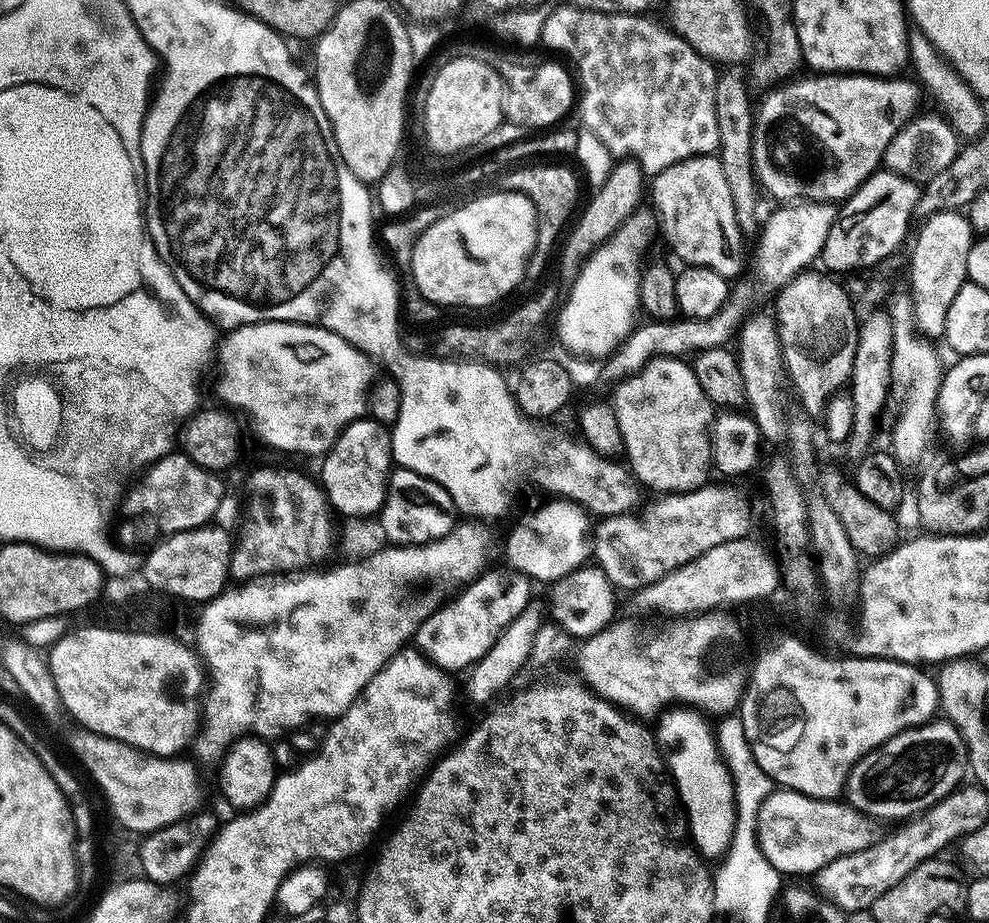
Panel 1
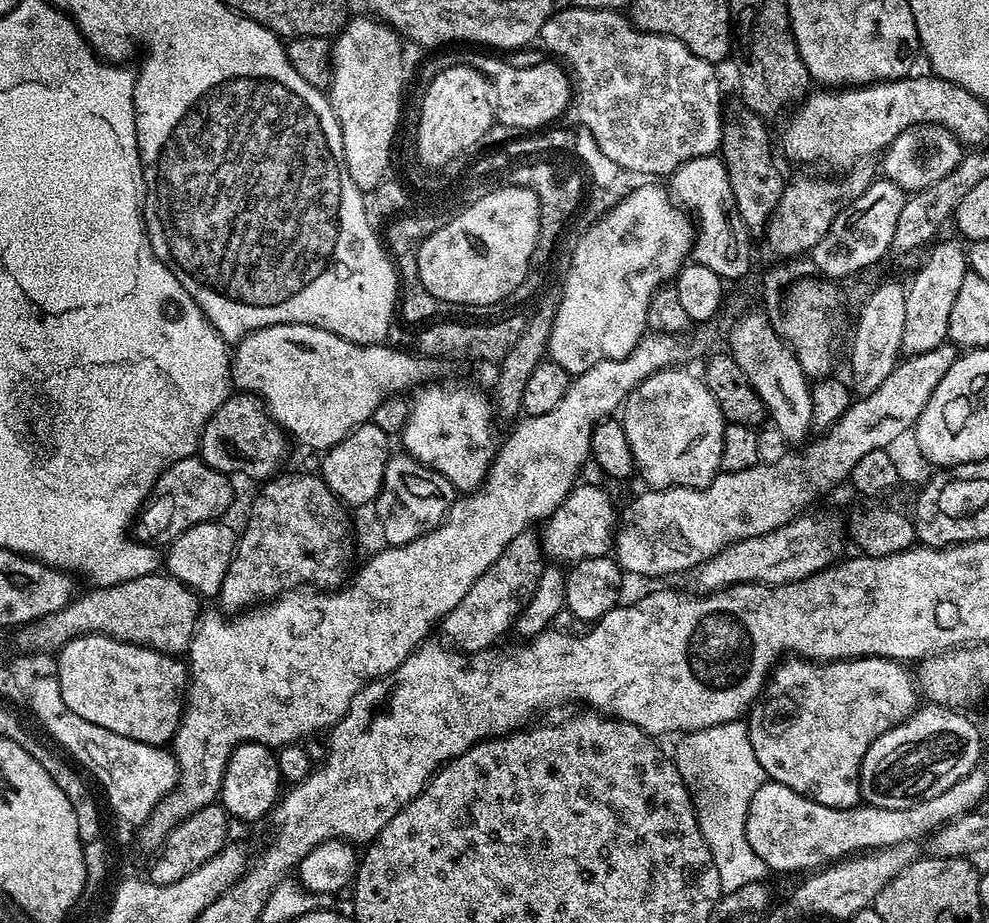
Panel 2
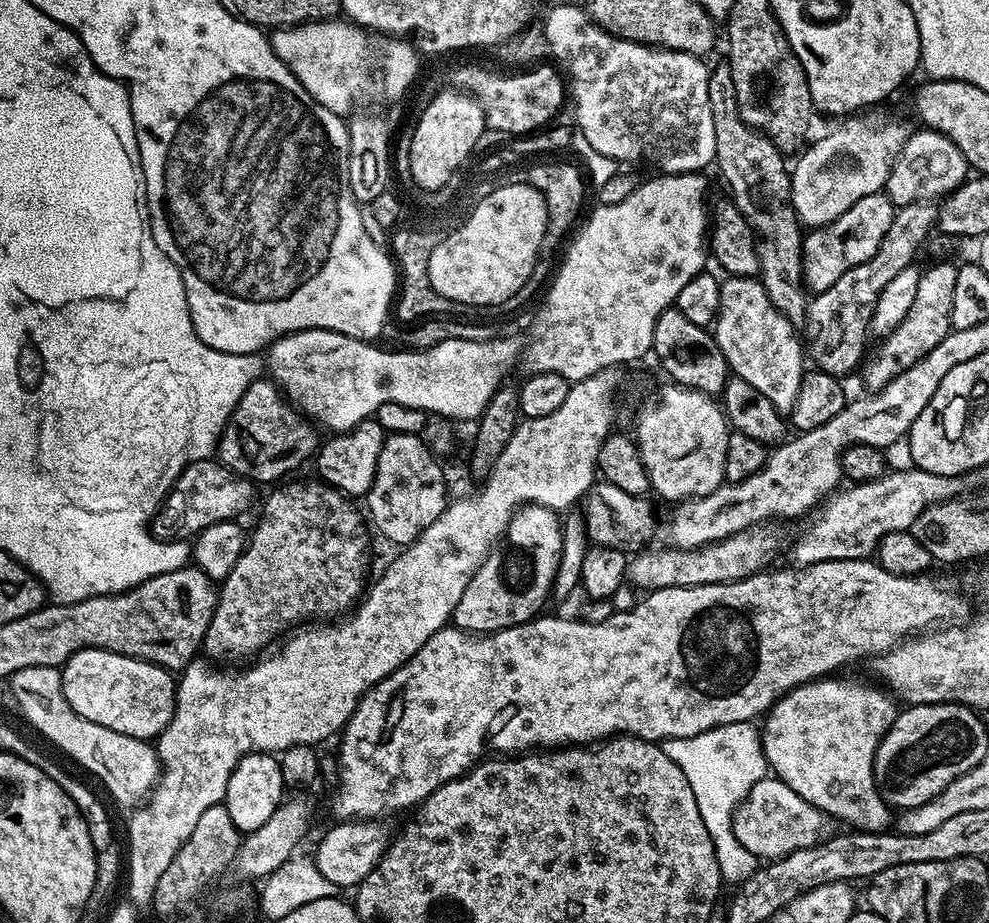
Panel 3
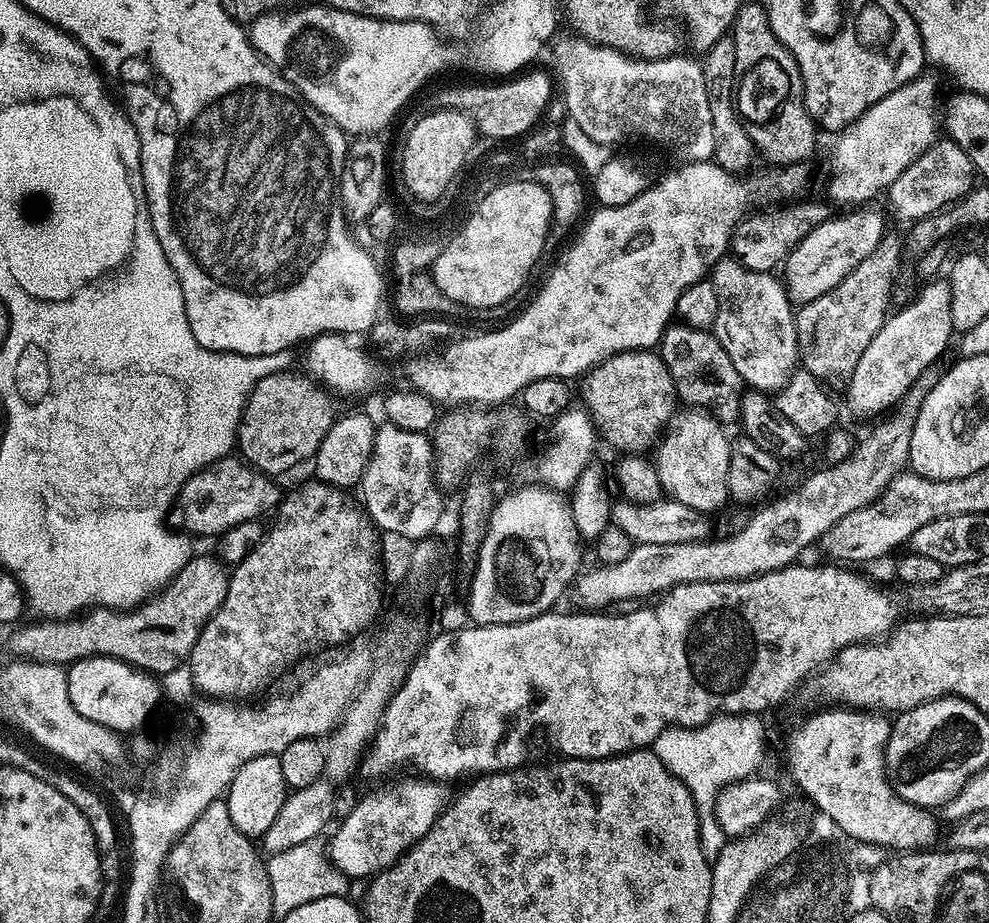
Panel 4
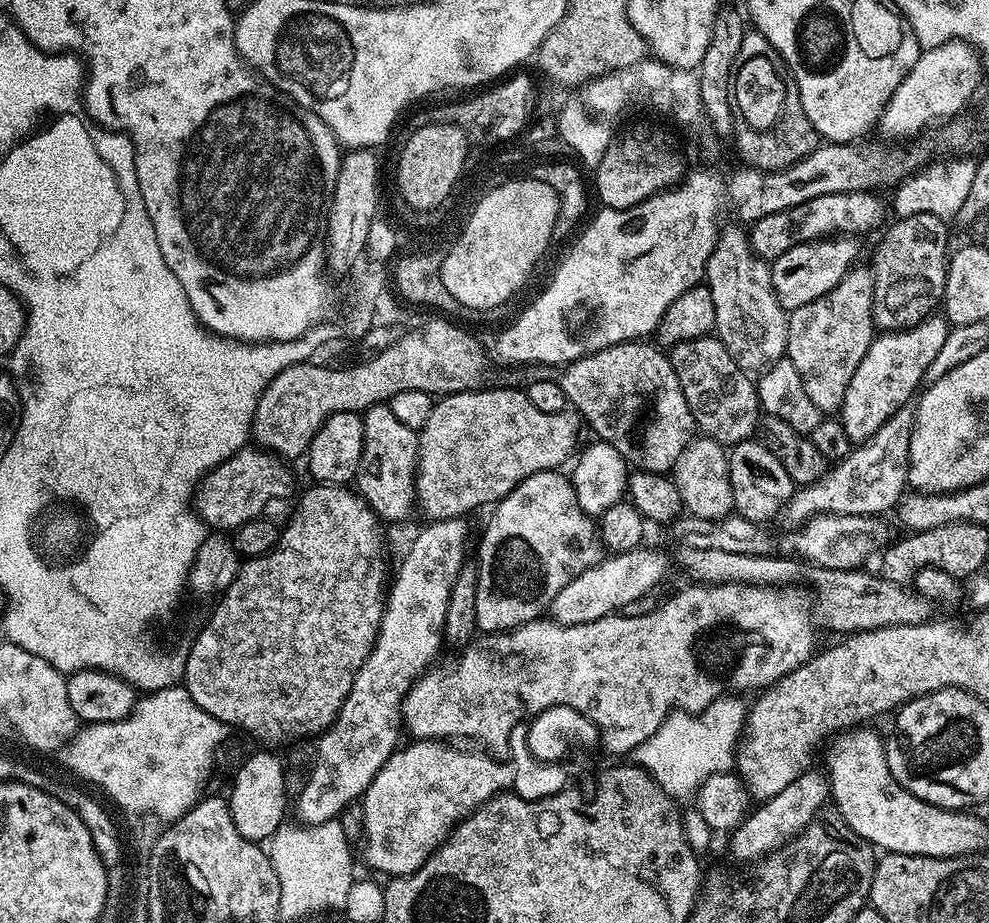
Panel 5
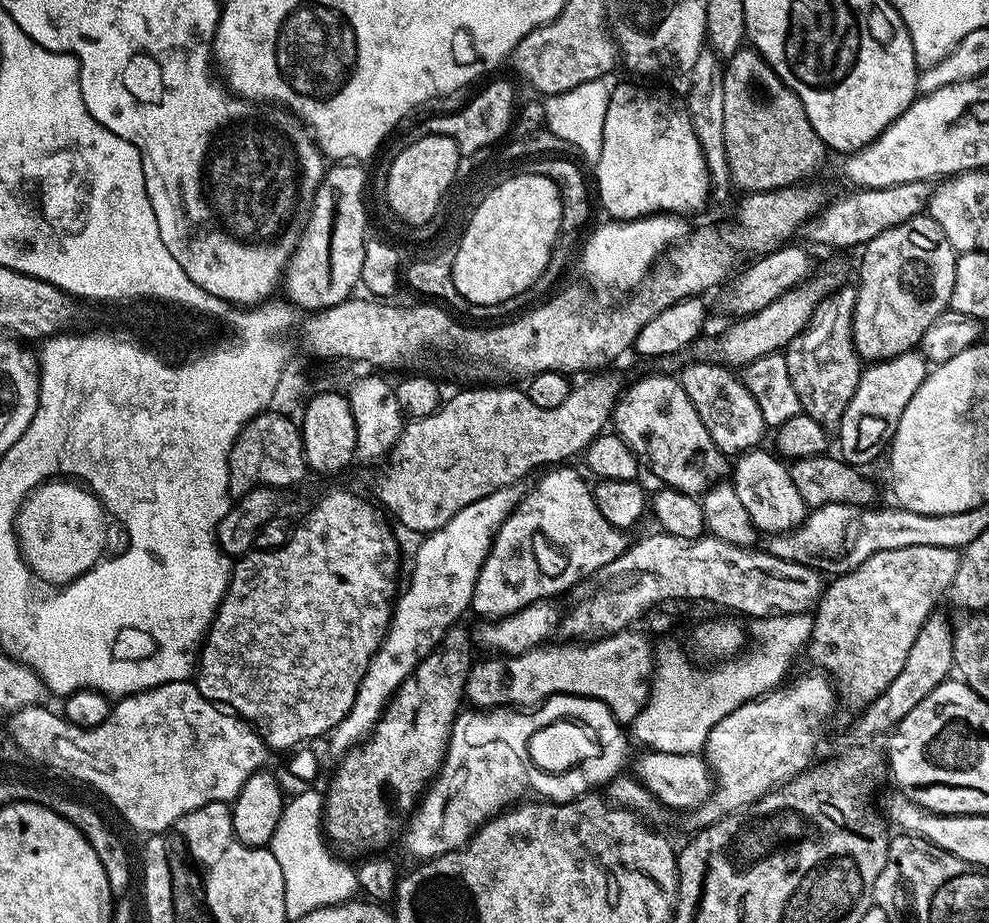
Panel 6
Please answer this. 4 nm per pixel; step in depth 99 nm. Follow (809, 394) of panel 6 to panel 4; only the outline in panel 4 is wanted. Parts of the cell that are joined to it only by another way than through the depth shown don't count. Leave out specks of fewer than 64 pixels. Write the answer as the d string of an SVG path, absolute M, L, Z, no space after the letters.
M892 230L885 231L878 246L874 246L834 290L795 309L798 360L817 380L833 389L843 389L847 385L858 367L858 358L862 358L866 346L874 342L874 334L878 334L890 315L888 294L899 264L900 240Z

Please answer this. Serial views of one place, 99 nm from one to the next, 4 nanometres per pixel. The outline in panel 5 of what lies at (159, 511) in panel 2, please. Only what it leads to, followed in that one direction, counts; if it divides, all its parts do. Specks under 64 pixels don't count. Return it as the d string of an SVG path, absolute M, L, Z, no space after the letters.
M245 446L226 462L207 472L194 497L194 508L201 520L255 520L271 500L284 500L292 492L292 472L280 456L260 446Z

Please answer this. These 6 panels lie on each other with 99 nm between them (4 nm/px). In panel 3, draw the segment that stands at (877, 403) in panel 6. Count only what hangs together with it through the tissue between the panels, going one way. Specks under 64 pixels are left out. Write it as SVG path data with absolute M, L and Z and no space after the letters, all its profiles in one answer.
M955 263L936 264L933 268L923 269L921 282L918 284L917 298L914 299L914 304L910 307L906 318L903 318L901 324L890 335L879 341L880 349L877 352L863 361L864 384L868 387L865 389L884 388L894 378L898 378L902 370L910 370L914 362L930 354L930 350L934 350L934 346L938 346L938 342L942 342L942 338L946 338L946 334L952 331L956 269Z

